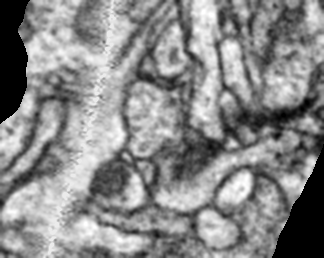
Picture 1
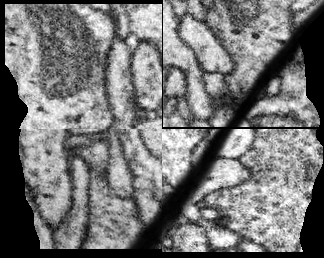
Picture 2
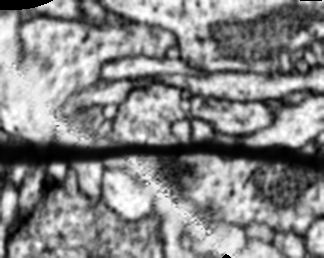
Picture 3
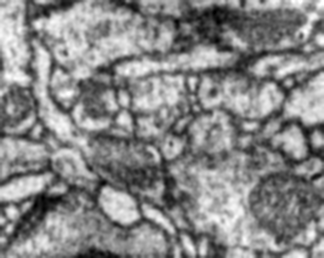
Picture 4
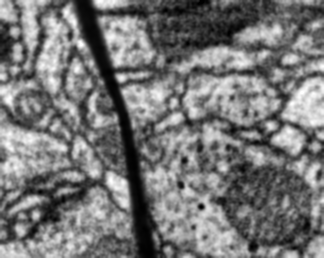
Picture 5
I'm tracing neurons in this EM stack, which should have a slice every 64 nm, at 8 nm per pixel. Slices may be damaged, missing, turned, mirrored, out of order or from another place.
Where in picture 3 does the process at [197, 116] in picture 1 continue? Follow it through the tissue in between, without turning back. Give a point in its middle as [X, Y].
[297, 126]

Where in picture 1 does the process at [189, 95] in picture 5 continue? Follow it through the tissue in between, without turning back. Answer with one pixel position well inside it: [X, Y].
[169, 53]

